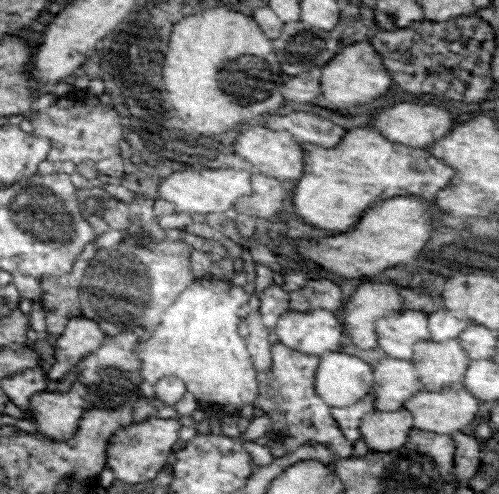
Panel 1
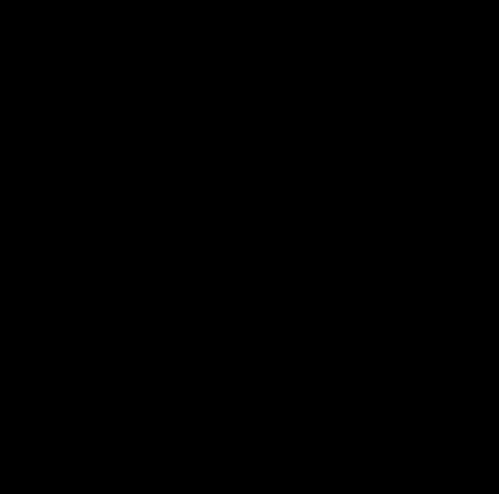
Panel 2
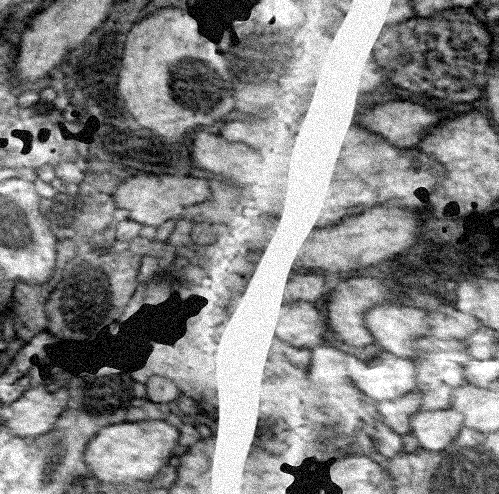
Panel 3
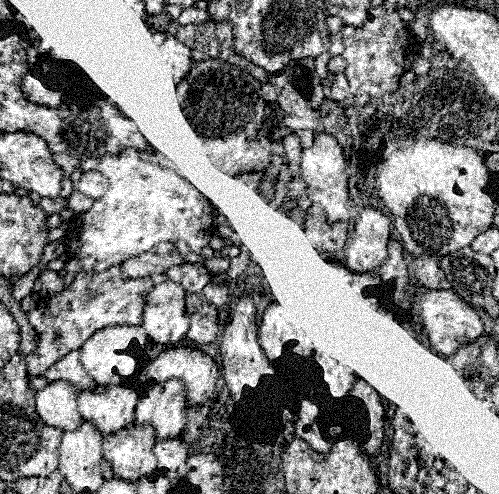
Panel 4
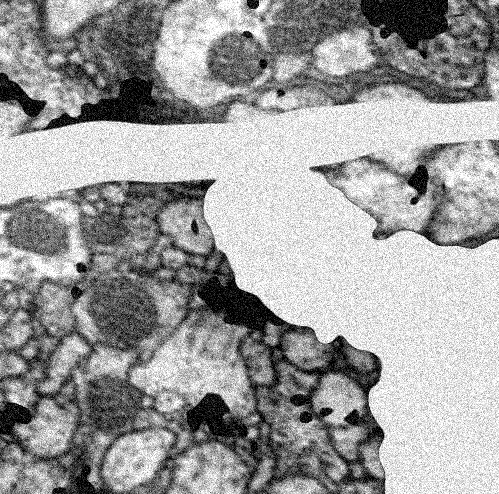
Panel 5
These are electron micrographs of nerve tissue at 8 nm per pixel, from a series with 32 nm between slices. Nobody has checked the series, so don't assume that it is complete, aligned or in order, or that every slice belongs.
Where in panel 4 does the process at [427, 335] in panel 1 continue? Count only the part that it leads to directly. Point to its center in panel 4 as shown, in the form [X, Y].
[163, 404]

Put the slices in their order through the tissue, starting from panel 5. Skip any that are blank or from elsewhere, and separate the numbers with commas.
5, 3, 4, 1

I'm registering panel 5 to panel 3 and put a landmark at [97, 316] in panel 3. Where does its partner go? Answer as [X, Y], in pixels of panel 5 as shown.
[138, 330]

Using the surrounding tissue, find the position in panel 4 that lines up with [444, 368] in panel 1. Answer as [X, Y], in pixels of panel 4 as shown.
[125, 460]

